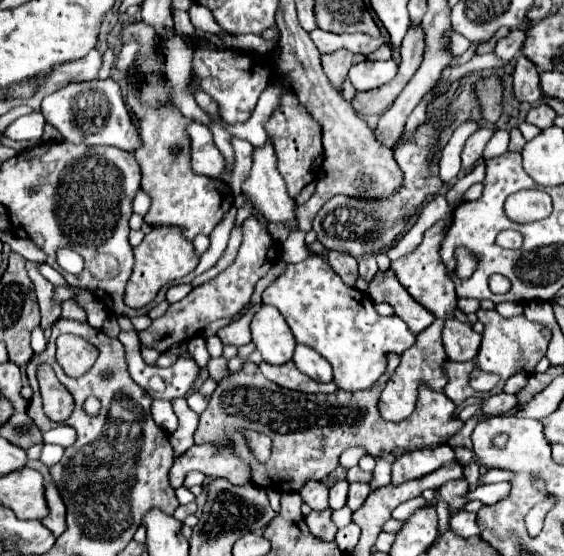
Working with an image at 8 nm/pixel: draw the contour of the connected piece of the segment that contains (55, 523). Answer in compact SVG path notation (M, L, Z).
M50 480L50 484L46 484L46 500L48 500L50 516L46 516L42 520L42 524L46 528L50 528L54 532L54 536L60 536L66 530L66 506L62 502L62 496L58 496L58 488L52 480Z

